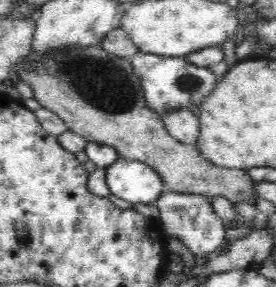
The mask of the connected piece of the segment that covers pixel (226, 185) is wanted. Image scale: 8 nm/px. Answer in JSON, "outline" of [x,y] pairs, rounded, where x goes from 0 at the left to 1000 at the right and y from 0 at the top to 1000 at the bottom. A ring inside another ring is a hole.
{"outline":[[[366,157],[225,160],[192,167],[174,181],[109,178],[105,192],[62,216],[62,265],[105,296],[123,341],[192,394],[207,397],[246,439],[246,453],[304,477],[319,495],[377,498],[413,512],[438,551],[464,557],[511,557],[540,582],[562,585],[591,613],[594,652],[612,666],[649,672],[725,672],[761,679],[768,690],[801,679],[841,711],[902,686],[935,683],[924,669],[924,627],[873,589],[793,582],[761,564],[707,509],[707,502],[656,498],[609,463],[587,404],[540,373],[522,331],[504,265],[478,244],[471,202],[409,192]]]}

